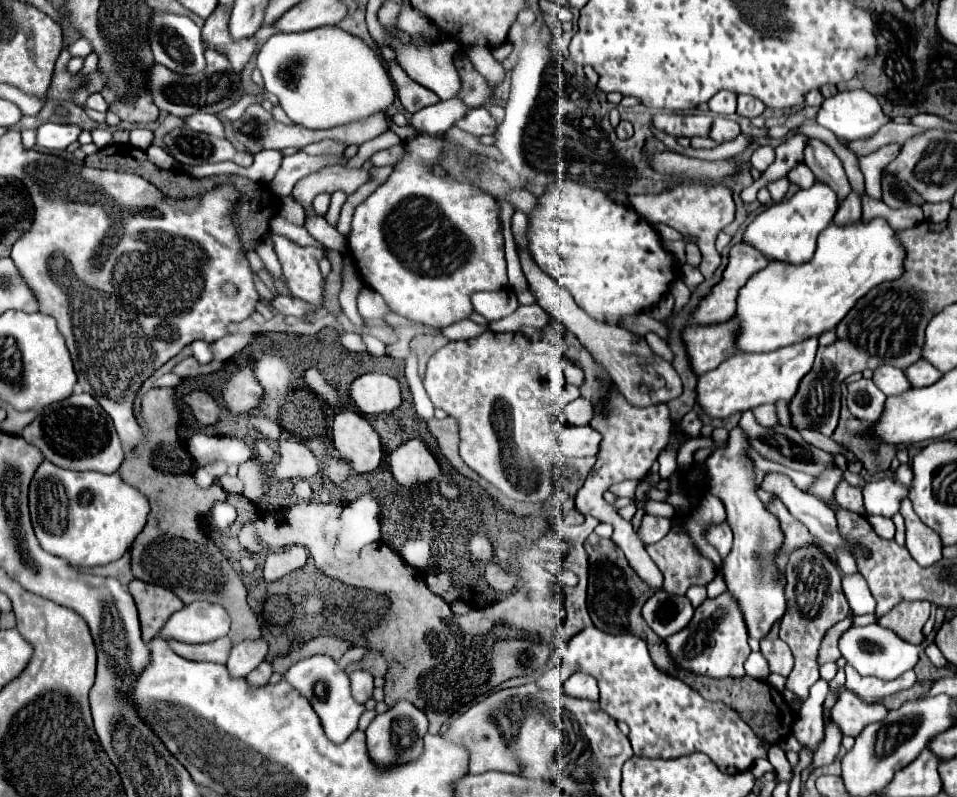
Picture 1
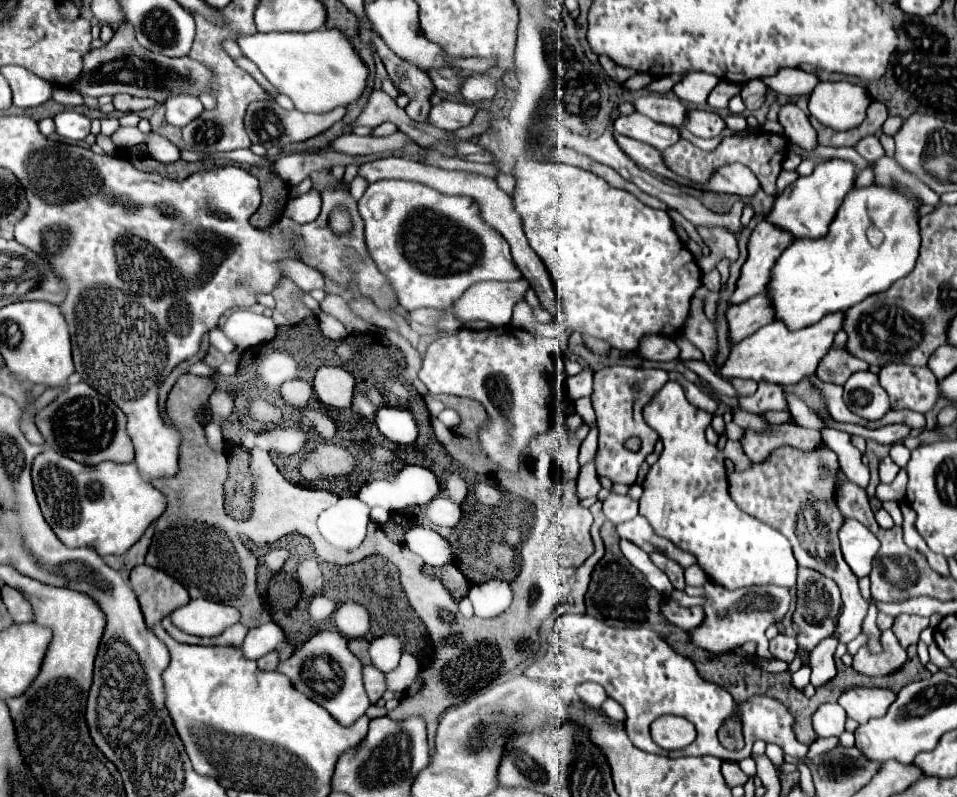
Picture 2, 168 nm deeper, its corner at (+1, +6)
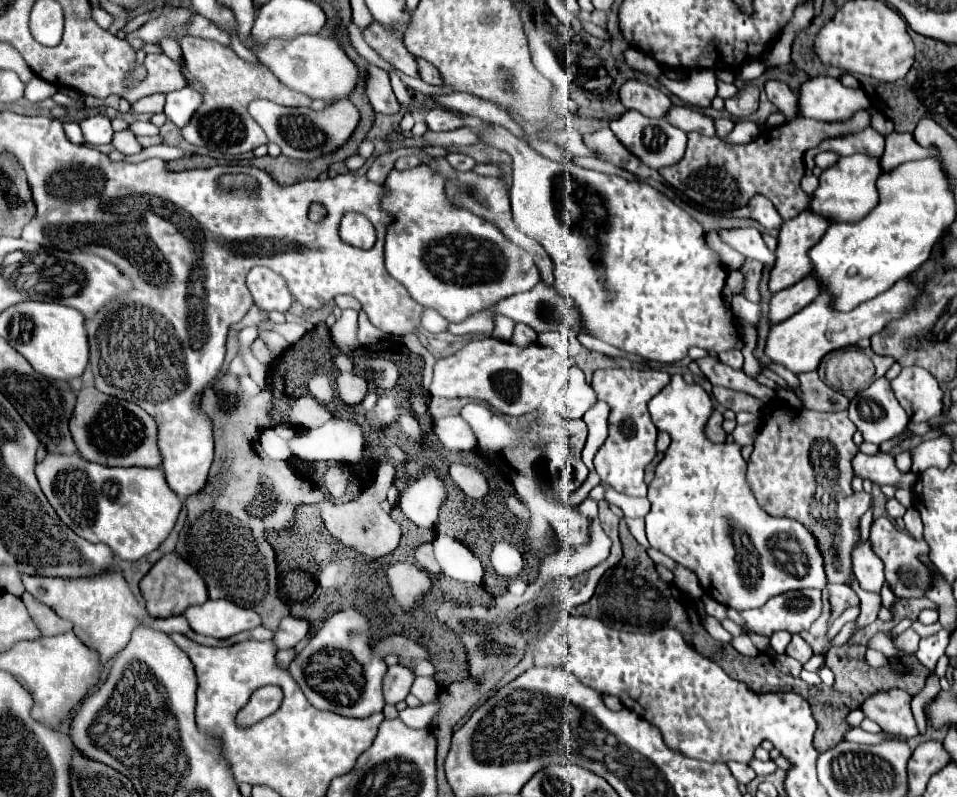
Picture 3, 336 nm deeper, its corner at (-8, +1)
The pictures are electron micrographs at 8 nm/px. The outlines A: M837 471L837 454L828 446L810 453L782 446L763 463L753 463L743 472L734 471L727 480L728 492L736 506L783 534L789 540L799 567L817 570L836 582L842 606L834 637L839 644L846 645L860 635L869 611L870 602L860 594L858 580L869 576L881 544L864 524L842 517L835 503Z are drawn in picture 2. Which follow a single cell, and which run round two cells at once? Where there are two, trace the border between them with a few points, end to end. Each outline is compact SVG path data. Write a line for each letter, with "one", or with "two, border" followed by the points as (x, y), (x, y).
A: two, border (843, 517), (837, 532), (840, 551), (850, 570), (858, 577)

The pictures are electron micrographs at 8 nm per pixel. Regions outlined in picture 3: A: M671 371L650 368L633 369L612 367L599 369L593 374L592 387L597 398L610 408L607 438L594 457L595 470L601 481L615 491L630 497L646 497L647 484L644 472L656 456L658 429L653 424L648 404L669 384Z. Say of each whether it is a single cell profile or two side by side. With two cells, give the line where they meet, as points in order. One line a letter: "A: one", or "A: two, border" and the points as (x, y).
A: one

